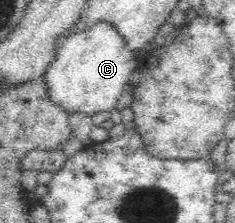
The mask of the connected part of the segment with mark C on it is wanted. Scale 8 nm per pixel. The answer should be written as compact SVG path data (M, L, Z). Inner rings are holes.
M99 20L89 30L73 32L60 41L55 60L49 64L43 78L48 80L53 102L60 104L68 115L81 111L93 116L115 108L125 87L131 84L131 73L138 67L135 52L116 26L110 20Z

